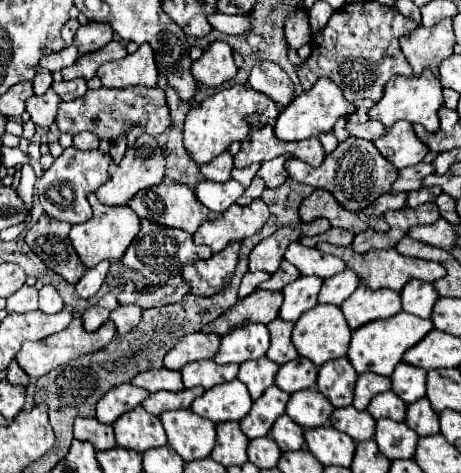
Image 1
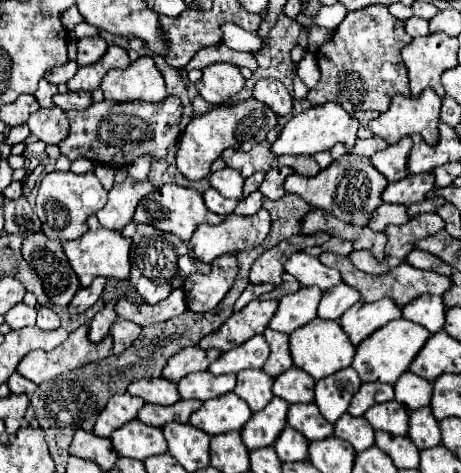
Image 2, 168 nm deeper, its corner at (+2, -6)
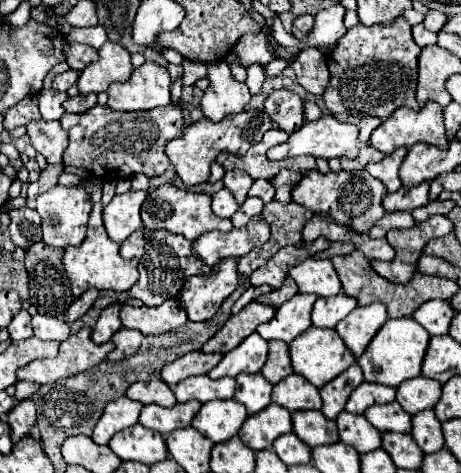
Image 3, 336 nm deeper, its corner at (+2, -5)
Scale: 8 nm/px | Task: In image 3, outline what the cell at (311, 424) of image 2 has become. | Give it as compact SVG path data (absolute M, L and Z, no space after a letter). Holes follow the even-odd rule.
M298 410L292 412L292 426L294 434L306 442L310 448L316 448L320 444L332 444L338 442L338 428L336 422L324 418L324 414L318 410Z

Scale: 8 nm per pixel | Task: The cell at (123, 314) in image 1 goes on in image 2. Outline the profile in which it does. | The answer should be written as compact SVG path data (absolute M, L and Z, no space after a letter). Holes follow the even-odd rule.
M120 319L120 321L116 321L116 323L112 325L110 335L112 335L112 339L114 339L114 349L112 349L112 353L114 353L114 355L120 355L120 353L124 353L124 351L136 341L136 337L140 335L140 327L136 327L136 325Z

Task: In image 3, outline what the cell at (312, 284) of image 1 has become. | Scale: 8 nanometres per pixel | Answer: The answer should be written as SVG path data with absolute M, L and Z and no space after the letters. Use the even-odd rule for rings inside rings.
M296 294L284 306L276 310L276 316L256 328L256 332L264 340L284 340L292 342L298 334L308 330L312 326L310 312L312 304L316 302L314 294Z

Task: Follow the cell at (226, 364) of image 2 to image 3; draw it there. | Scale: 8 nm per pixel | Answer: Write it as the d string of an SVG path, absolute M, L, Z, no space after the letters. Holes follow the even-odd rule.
M254 332L232 352L224 354L224 358L218 362L218 366L214 366L214 370L208 376L218 380L224 376L236 378L242 372L254 374L262 370L266 358L268 358L268 342Z

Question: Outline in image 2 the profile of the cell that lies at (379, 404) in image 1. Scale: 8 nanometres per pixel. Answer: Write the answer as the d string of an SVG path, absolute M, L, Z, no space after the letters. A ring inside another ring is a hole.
M388 401L382 405L372 405L364 417L374 429L392 433L392 435L408 435L408 419L410 413L396 401Z

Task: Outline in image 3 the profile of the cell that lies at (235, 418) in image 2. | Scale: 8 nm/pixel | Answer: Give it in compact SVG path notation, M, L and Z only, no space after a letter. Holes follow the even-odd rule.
M212 400L202 404L200 412L192 420L192 426L212 442L224 442L238 434L244 420L248 418L246 408L230 400Z

